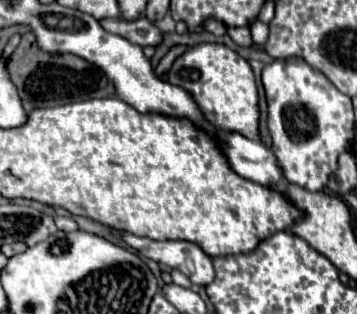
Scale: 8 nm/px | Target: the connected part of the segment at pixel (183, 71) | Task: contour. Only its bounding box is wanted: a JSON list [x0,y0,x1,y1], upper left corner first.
[167,44,259,140]

